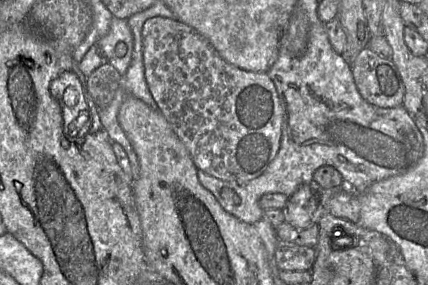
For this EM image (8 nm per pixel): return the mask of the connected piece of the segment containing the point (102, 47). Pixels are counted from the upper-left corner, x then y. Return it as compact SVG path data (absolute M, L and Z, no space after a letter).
M113 16L108 33L90 47L78 68L88 77L99 66L110 64L124 75L131 62L133 47L134 36L127 19Z

